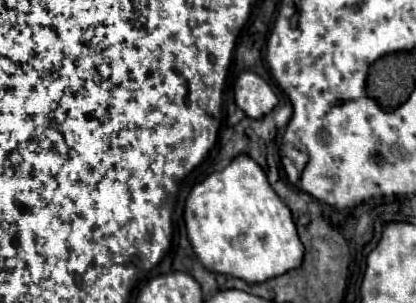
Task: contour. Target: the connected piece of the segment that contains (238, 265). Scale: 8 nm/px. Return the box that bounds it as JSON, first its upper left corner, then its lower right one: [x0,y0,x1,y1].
[184,154,304,284]

